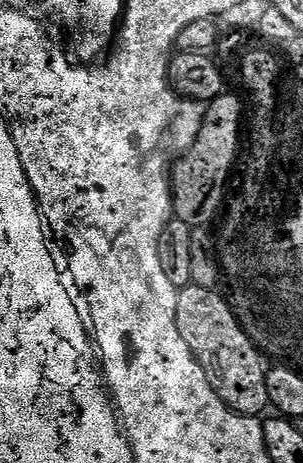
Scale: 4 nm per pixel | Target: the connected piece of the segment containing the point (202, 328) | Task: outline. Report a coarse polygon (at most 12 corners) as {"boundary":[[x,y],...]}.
{"boundary":[[179,289],[177,330],[213,390],[268,411],[268,369],[226,299]]}

